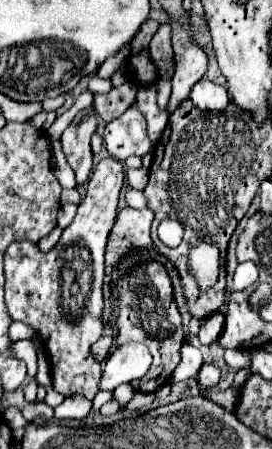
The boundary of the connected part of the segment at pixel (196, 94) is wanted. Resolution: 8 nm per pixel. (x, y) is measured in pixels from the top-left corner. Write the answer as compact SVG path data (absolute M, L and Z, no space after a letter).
M200 79L200 81L192 87L190 99L194 101L196 107L200 107L200 109L210 109L210 111L222 111L222 109L230 103L230 97L228 97L226 87L216 85L216 83L208 81L208 79Z

